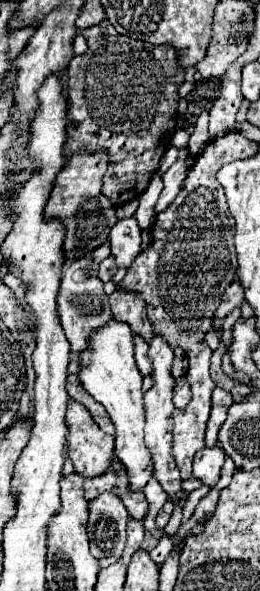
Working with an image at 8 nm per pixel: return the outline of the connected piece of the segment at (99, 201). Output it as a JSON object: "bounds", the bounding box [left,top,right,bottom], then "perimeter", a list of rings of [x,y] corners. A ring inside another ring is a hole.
{"bounds":[46,151,118,257],"perimeter":[[[76,151],[68,157],[66,167],[58,173],[54,181],[54,189],[46,203],[46,217],[60,217],[66,225],[66,257],[82,257],[82,253],[90,253],[98,245],[102,245],[110,229],[116,225],[118,217],[114,211],[114,203],[102,193],[102,177],[108,169],[108,153],[104,151]]]}

